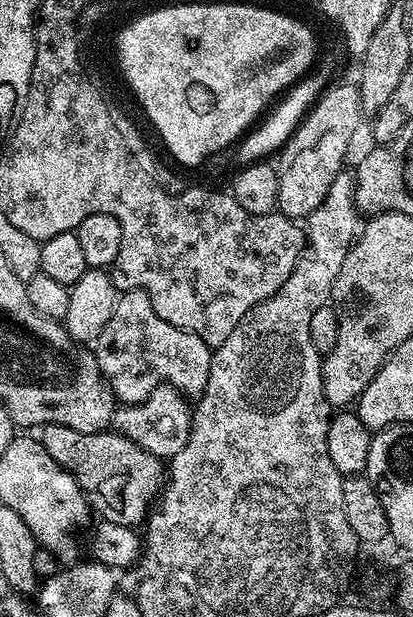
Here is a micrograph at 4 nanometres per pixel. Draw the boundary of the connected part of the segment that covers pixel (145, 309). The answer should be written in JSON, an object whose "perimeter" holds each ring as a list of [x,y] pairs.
{"perimeter":[[[125,290],[119,295],[113,316],[109,316],[109,324],[105,324],[105,332],[93,343],[93,353],[116,399],[134,404],[145,401],[158,386],[172,386],[184,396],[202,395],[213,350],[197,336],[161,320],[145,291]]]}

